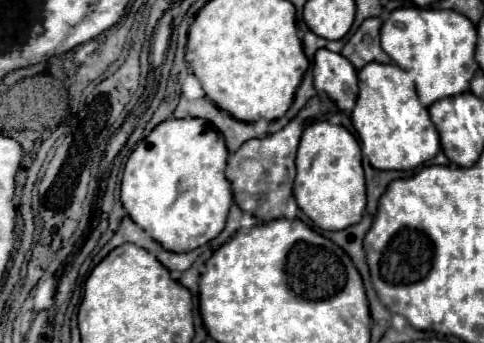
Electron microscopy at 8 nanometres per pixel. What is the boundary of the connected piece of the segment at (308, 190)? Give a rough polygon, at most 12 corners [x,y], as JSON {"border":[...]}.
{"border":[[311,122],[293,194],[317,228],[365,212],[361,146],[347,128]]}

